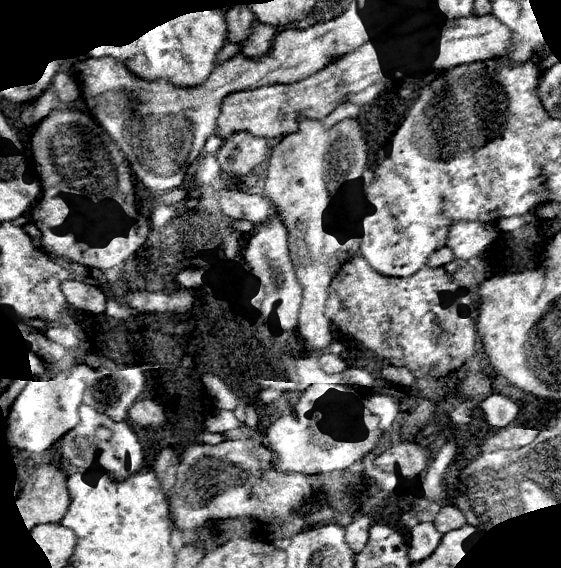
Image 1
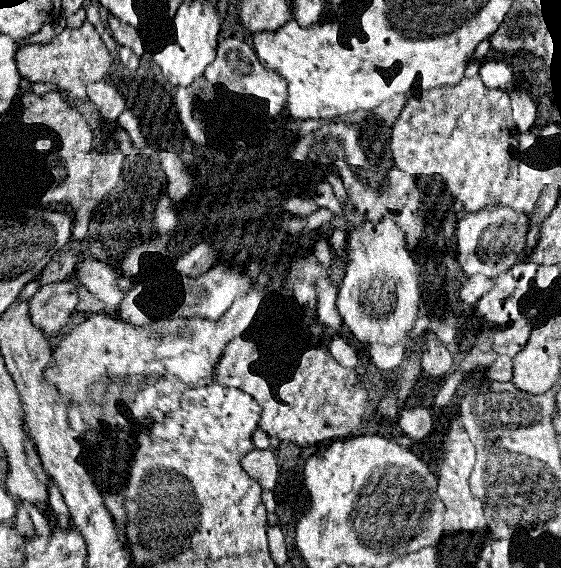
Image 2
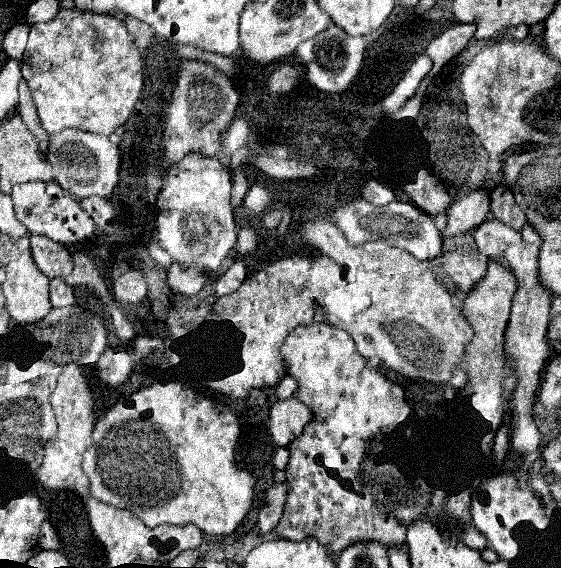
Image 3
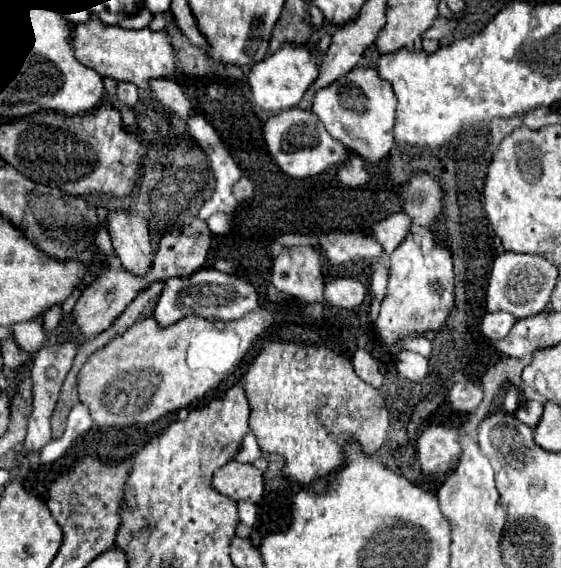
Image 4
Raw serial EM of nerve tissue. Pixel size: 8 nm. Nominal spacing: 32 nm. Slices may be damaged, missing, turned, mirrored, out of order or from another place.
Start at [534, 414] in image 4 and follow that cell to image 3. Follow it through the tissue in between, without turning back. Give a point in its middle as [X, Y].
[61, 295]

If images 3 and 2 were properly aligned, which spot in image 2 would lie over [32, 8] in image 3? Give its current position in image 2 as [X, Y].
[506, 73]

